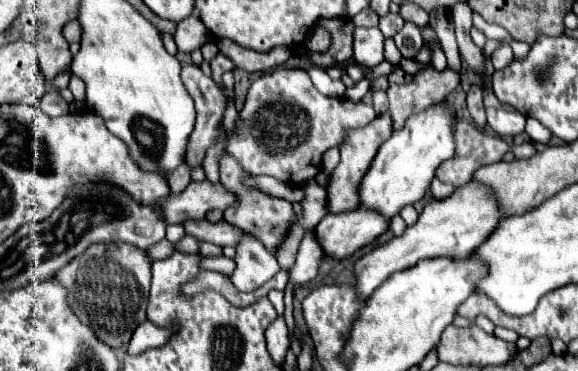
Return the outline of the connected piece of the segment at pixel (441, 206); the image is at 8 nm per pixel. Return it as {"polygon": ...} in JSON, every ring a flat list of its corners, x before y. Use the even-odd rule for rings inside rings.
{"polygon":[[470,181,464,187,458,187,448,199,430,201,416,225,408,227,402,237,394,237,392,241,372,249,354,265,354,273,358,285,358,295,368,299,392,273,404,271,414,267,420,259,434,259,434,257,466,257,468,253,476,251,498,227,504,219,500,211,498,197,486,185,478,185,478,181]]}

